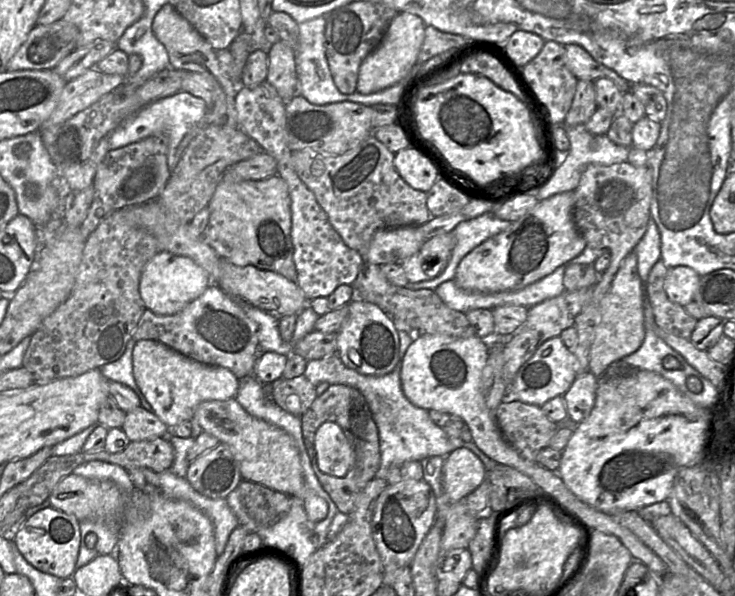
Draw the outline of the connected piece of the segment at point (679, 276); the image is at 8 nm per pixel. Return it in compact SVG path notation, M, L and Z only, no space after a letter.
M687 266L668 268L664 280L664 290L667 297L681 306L694 299L700 285L700 275Z

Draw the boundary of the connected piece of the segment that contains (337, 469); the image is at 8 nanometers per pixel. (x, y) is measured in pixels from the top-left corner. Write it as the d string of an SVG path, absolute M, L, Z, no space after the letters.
M324 422L315 434L317 463L326 474L342 477L354 461L354 451L341 427L335 422Z

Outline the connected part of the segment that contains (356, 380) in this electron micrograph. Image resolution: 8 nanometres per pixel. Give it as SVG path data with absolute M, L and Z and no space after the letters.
M399 331L399 361L388 374L376 376L360 374L347 367L337 354L325 356L321 359L307 360L304 371L305 377L316 387L321 382L331 384L346 384L358 389L365 397L378 429L380 446L380 466L385 475L390 467L408 461L421 461L432 456L446 457L460 447L473 451L484 463L487 471L493 470L500 463L489 458L473 442L465 442L460 438L449 437L443 427L437 426L430 418L429 411L412 404L404 395L400 371L402 359L415 340L415 335L406 331Z

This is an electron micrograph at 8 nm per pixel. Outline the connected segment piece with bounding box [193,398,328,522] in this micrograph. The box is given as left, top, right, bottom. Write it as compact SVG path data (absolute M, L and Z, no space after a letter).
M235 398L200 403L193 414L204 432L228 445L239 465L242 479L259 483L273 490L301 498L307 517L312 522L325 518L327 502L306 485L300 464L299 450L293 438L282 428L247 413Z

